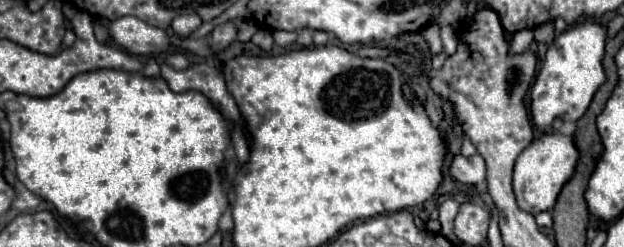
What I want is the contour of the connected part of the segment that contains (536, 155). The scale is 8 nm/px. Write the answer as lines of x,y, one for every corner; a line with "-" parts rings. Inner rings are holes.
544,133
536,141
532,141
530,147
526,147
522,155
518,155
514,165
514,195
518,207
532,215
540,211
550,211
554,207
558,191
574,173
576,161
578,161
578,151
574,147
572,137
566,137
562,133

